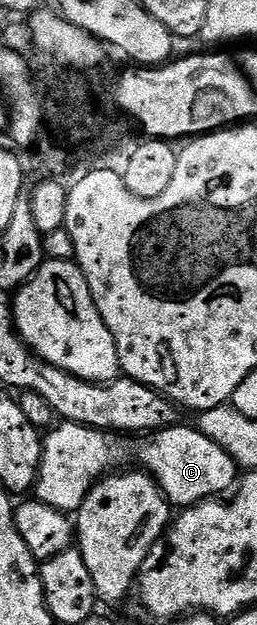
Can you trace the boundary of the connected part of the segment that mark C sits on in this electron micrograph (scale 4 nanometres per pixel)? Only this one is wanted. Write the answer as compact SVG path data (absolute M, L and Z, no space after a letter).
M61 421L44 434L41 442L41 466L37 472L35 486L36 500L42 501L47 507L55 507L55 511L60 513L76 514L77 510L83 507L83 499L87 499L93 486L102 477L122 467L136 466L133 465L136 461L141 464L138 466L157 482L166 501L173 507L188 507L198 505L200 501L220 498L225 492L228 494L239 481L237 462L231 459L231 455L227 455L227 451L223 451L223 447L219 447L219 443L207 439L207 435L203 435L196 427L189 426L188 429L184 423L178 423L170 425L168 429L158 429L141 440L130 439L116 431L89 429L79 423Z

